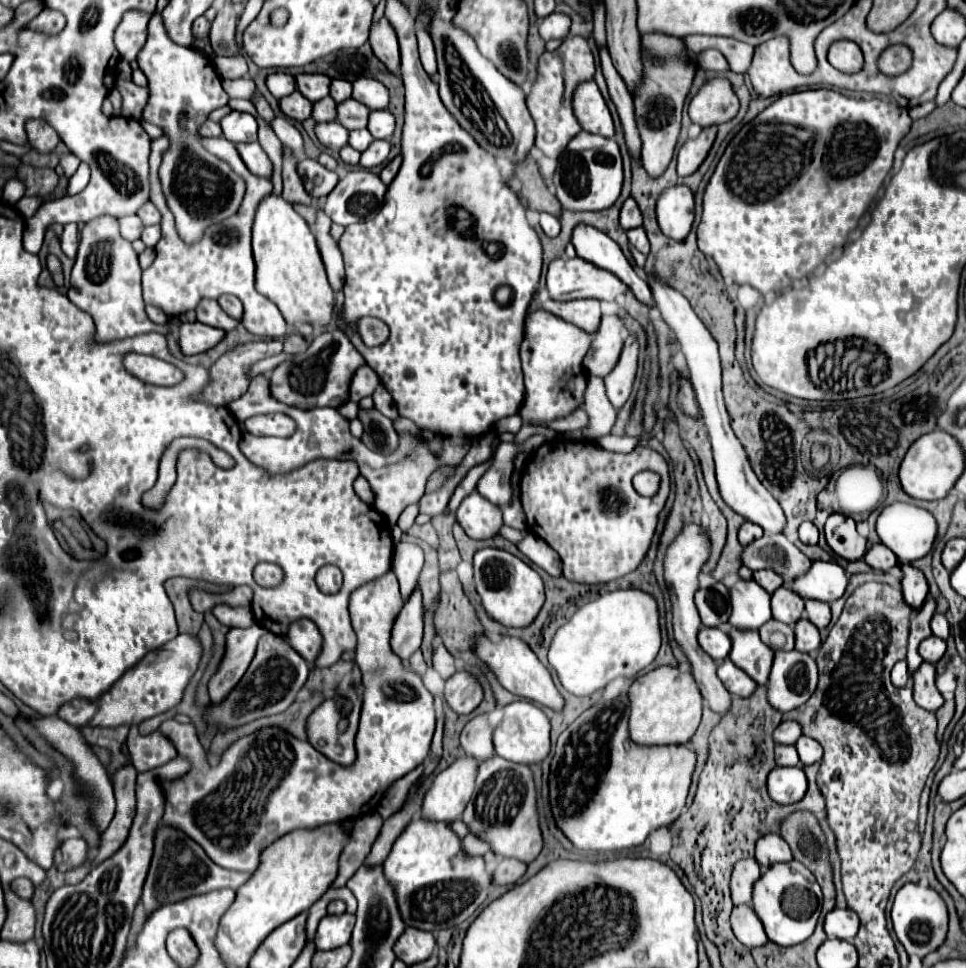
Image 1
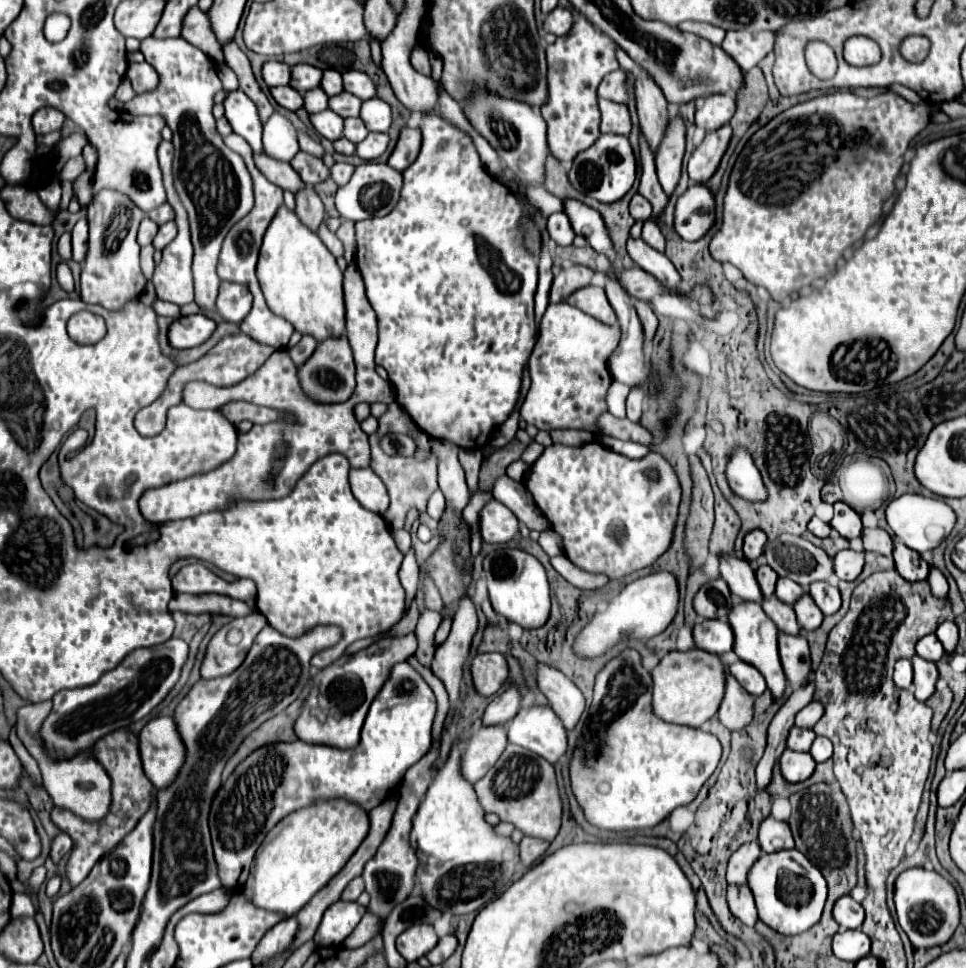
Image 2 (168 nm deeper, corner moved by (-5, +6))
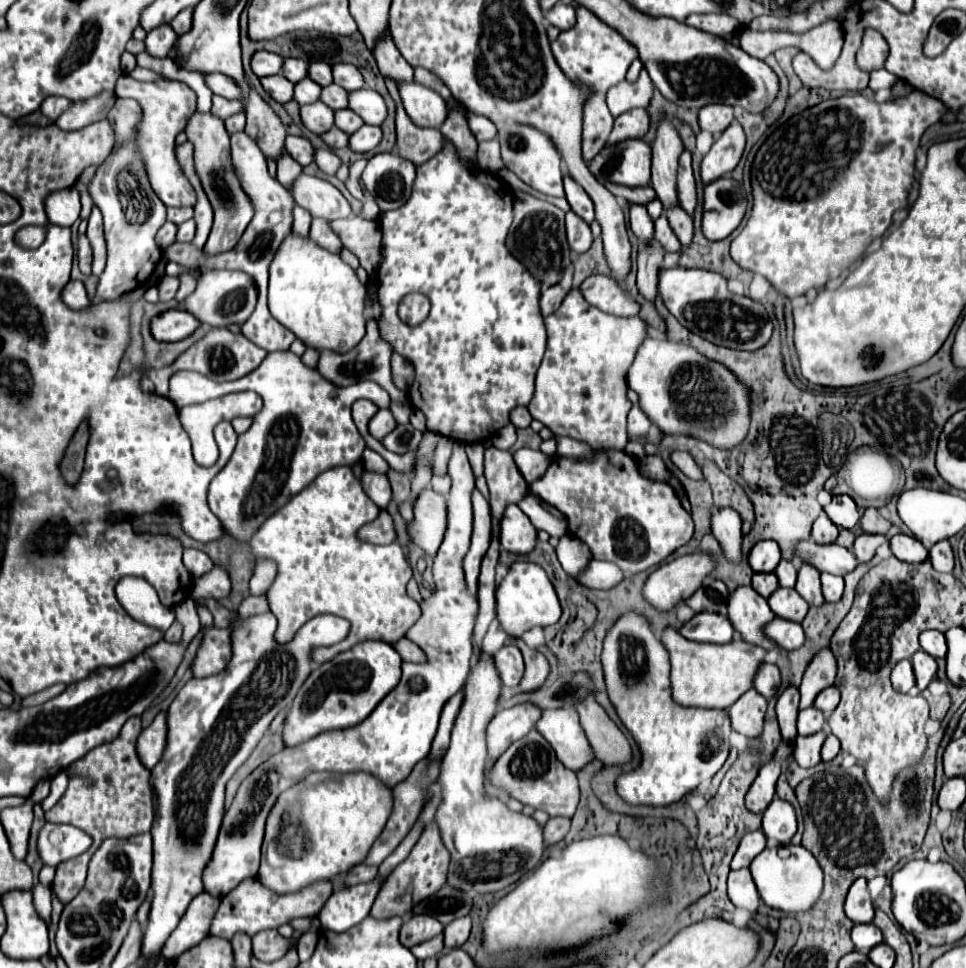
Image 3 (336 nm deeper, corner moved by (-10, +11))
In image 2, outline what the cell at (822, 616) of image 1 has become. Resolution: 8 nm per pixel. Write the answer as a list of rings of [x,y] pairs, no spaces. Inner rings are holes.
[[[818,581],[818,583],[810,585],[808,593],[824,615],[834,615],[840,609],[840,591],[836,585]]]

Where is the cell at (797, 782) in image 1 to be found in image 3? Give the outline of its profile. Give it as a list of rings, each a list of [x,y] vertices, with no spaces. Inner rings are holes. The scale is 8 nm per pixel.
[[[821,730],[817,734],[811,734],[811,736],[797,736],[797,742],[795,742],[795,760],[799,762],[799,766],[803,768],[811,768],[815,764],[821,762],[821,746],[827,738],[827,732]]]

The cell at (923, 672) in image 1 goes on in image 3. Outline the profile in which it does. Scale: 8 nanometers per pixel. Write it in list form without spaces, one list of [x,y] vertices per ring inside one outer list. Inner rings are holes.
[[[919,650],[919,652],[913,654],[911,664],[913,664],[913,670],[915,670],[917,688],[919,688],[919,690],[925,690],[927,684],[931,682],[931,678],[933,678],[935,672],[937,672],[937,662],[935,662],[935,658],[929,656],[927,652]]]

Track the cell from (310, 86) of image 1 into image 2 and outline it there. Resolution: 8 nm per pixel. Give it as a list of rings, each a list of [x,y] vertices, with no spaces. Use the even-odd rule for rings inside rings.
[[[294,65],[292,67],[290,85],[296,91],[306,93],[310,89],[318,89],[320,83],[322,83],[322,71],[318,67],[312,67],[312,65]]]

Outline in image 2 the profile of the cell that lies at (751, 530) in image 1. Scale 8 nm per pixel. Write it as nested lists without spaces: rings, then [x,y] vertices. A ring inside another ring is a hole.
[[[760,529],[748,531],[746,537],[744,537],[744,555],[746,555],[746,559],[754,561],[762,553],[764,543],[766,543],[766,535]]]

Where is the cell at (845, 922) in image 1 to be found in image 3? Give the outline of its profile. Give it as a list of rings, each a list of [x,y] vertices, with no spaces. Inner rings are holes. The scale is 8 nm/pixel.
[[[857,878],[847,894],[845,900],[845,914],[855,922],[855,924],[863,924],[863,922],[871,922],[875,916],[875,908],[873,908],[873,900],[871,894],[867,890],[867,880],[865,878]]]

